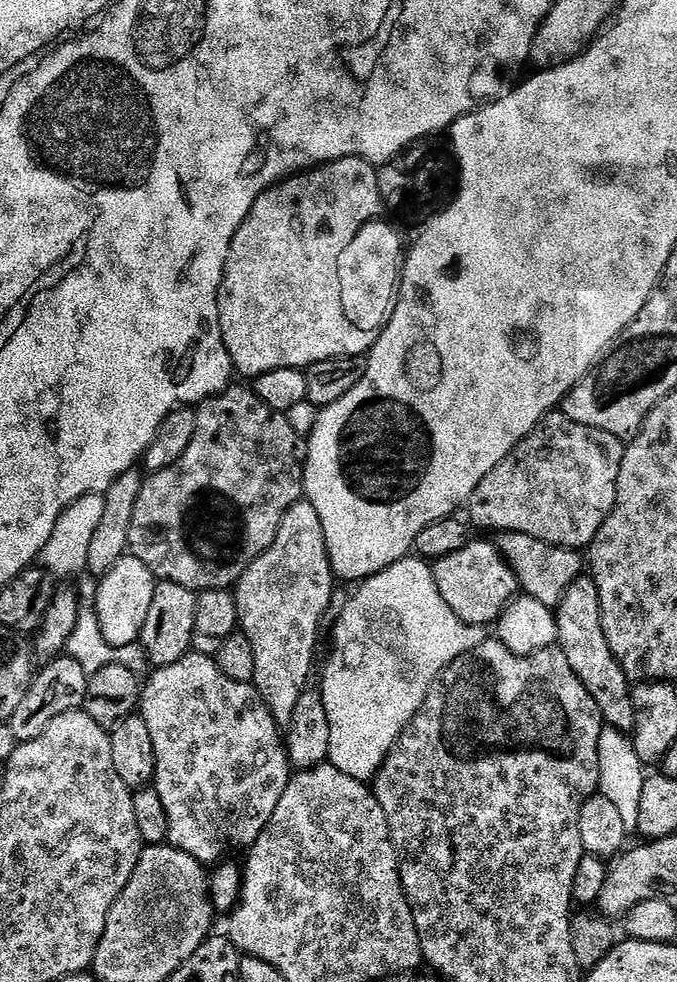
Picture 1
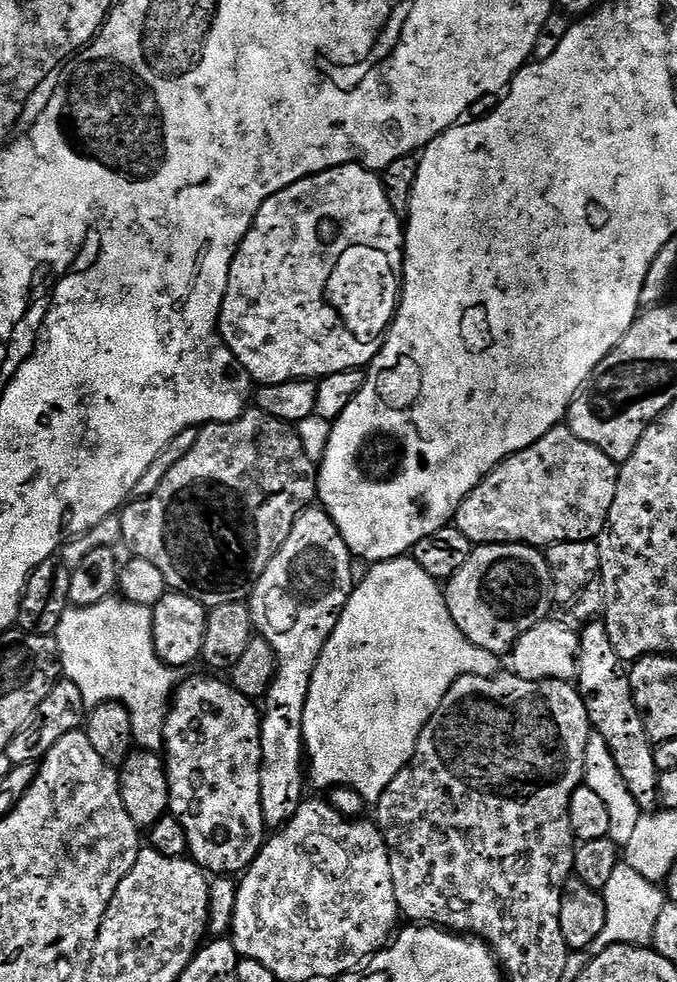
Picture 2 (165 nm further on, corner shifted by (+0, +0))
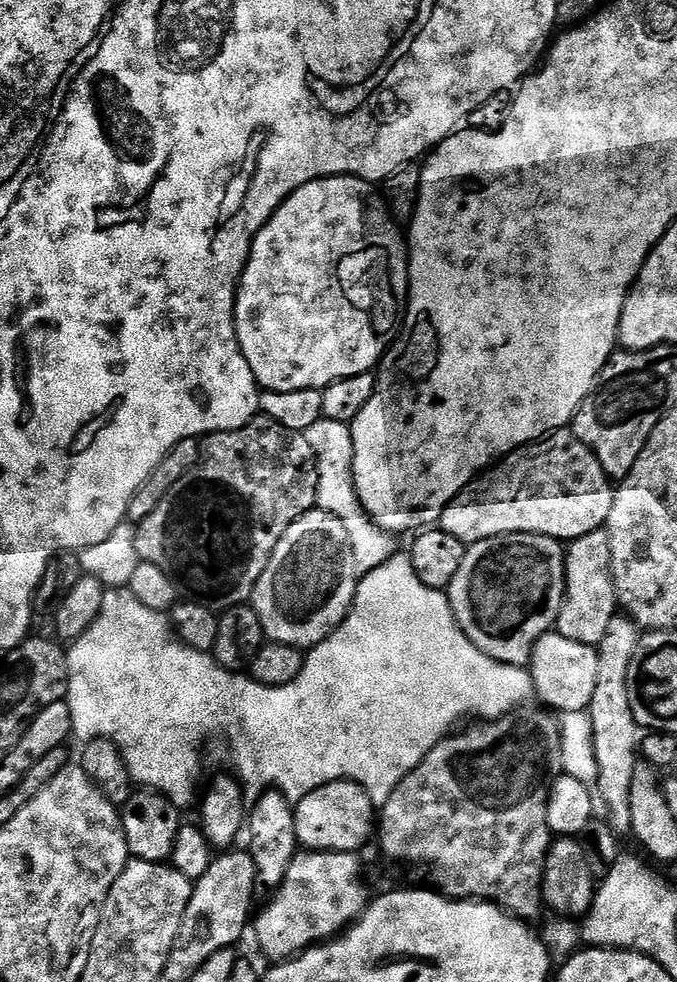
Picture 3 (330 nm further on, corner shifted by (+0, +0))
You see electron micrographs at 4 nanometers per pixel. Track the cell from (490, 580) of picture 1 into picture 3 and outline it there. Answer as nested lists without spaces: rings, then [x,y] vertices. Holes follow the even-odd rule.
[[[502,534],[491,536],[471,545],[462,558],[462,567],[454,574],[454,582],[446,590],[448,605],[452,607],[458,626],[490,658],[503,664],[528,668],[532,663],[532,651],[538,641],[553,631],[556,619],[562,610],[566,574],[564,554],[566,548],[561,541],[542,534]]]

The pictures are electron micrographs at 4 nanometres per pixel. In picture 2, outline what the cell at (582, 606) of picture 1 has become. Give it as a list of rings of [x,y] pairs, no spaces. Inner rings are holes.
[[[603,619],[588,621],[579,629],[578,635],[580,637],[578,687],[588,711],[591,731],[603,738],[606,746],[610,746],[610,754],[614,754],[614,766],[618,766],[622,782],[626,782],[626,788],[630,790],[630,794],[634,794],[634,802],[638,802],[642,810],[655,809],[661,803],[661,773],[658,766],[654,766],[654,745],[646,734],[642,714],[634,702],[628,677],[629,669],[614,650],[614,646],[610,646],[610,634]]]

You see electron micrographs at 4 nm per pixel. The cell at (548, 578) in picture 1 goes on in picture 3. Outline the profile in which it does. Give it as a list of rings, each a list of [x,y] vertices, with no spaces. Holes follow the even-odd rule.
[[[601,530],[582,534],[582,538],[571,541],[564,554],[564,601],[556,619],[555,631],[570,642],[582,642],[598,646],[610,626],[610,618],[618,615],[616,587],[610,566],[610,538]]]

